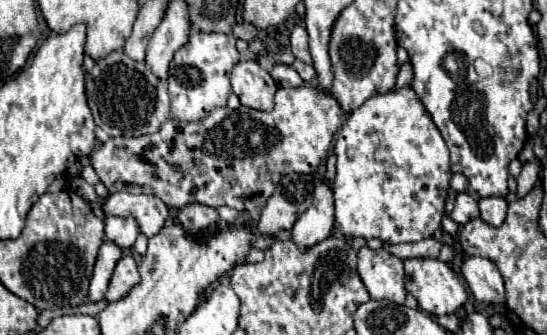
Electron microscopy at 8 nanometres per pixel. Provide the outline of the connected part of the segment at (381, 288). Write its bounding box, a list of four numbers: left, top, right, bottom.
[358,247,406,305]

